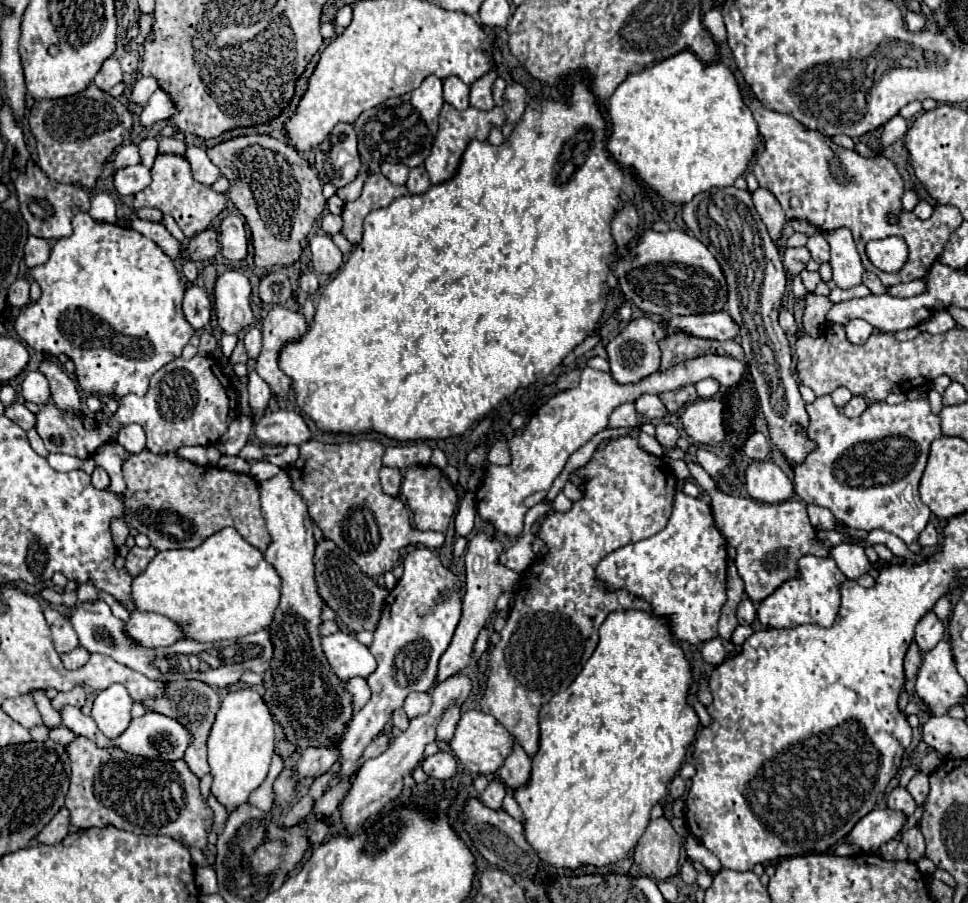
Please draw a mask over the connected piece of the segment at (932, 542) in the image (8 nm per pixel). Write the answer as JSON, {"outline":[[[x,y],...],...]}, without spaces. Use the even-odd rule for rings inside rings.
{"outline":[[[928,524],[928,526],[920,532],[918,542],[920,542],[920,546],[936,546],[936,544],[938,544],[938,532],[936,532],[934,524]]]}

